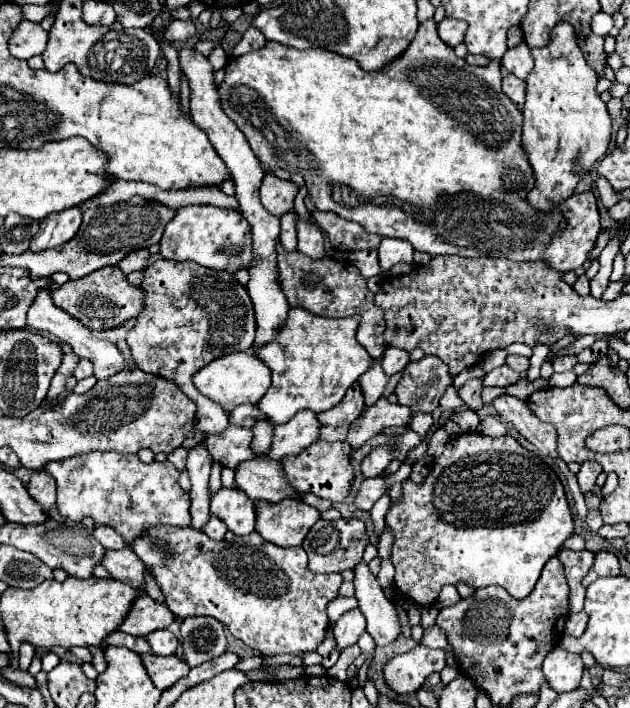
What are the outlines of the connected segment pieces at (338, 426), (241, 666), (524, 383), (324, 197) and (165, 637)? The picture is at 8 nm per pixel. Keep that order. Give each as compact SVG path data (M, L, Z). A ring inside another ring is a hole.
M355 382L349 390L347 396L331 410L317 414L317 420L321 424L321 434L319 440L323 442L343 442L347 438L347 430L351 422L363 412L365 402L363 394L359 388L359 382Z
M257 656L257 658L241 658L241 662L237 662L237 666L235 666L235 670L243 670L243 672L249 672L249 670L253 670L253 668L259 668L259 666L263 666L263 658L261 656Z
M521 378L519 384L513 384L513 386L507 388L507 394L517 396L519 400L527 400L535 390L543 390L547 386L549 386L549 382L547 380L541 380L541 378L535 380L535 382L529 382L527 378Z
M425 20L415 40L409 44L403 56L399 56L387 70L383 72L365 72L359 68L359 64L351 58L339 56L335 52L327 52L321 48L311 50L297 50L287 48L283 44L267 42L261 50L247 52L235 60L231 60L225 68L225 80L219 86L219 96L223 102L223 110L227 116L239 126L239 130L245 134L249 146L253 148L255 156L265 162L271 168L283 168L303 174L305 184L309 188L309 196L313 198L315 206L319 210L331 210L347 220L353 220L361 224L367 232L377 234L381 238L403 238L413 244L417 252L427 252L431 256L445 256L445 254L459 254L465 258L509 258L513 262L531 262L531 260L543 260L557 272L569 272L583 266L587 260L591 248L595 246L595 240L599 236L599 212L597 212L597 198L595 194L573 194L567 200L563 200L553 212L545 214L533 208L527 202L527 192L535 186L535 176L531 176L531 164L527 160L527 154L521 146L521 134L523 134L523 114L521 110L503 94L501 90L501 64L489 62L487 66L471 66L463 58L455 56L453 48L447 46L439 34L437 34L437 22ZM561 216L567 218L565 232L557 236L557 228L561 224Z
M159 630L159 632L151 632L145 636L147 642L151 644L153 652L159 654L159 656L171 656L177 652L177 646L179 646L179 640L177 636L173 636L169 630Z

